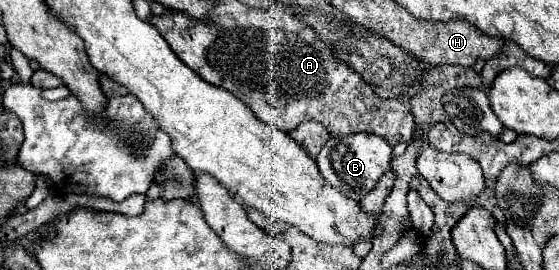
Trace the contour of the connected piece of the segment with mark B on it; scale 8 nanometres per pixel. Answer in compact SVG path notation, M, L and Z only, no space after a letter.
M355 133L345 137L331 137L321 149L317 165L323 179L329 185L341 189L345 197L361 201L373 189L373 185L377 185L377 181L391 169L391 159L393 159L393 149L383 137L371 133Z

